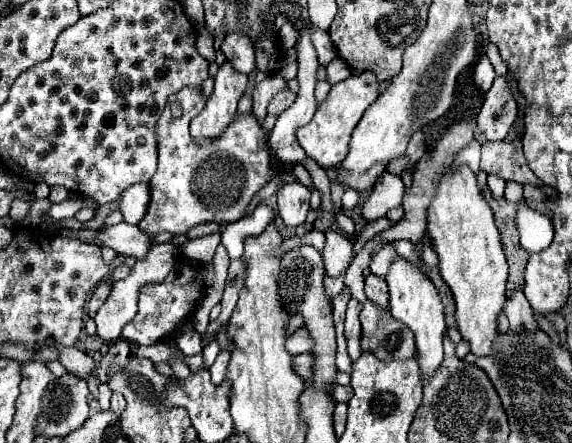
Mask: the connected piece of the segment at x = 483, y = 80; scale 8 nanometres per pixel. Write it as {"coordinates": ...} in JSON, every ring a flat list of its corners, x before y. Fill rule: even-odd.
{"coordinates":[[485,54,479,58,479,62,477,62,477,66,475,66,473,80,475,80,475,84,477,84,477,86,479,86,483,92,487,92,487,90,491,88,493,80,495,80,493,66,491,66,491,62,489,62,489,58,487,58]]}

